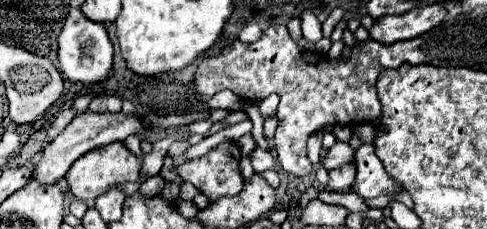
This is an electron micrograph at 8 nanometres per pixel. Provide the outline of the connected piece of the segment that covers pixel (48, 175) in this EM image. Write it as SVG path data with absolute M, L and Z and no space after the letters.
M83 112L83 114L77 114L69 126L55 138L51 140L43 150L41 150L41 158L39 162L35 164L33 168L33 176L31 180L43 184L43 186L51 186L51 184L57 184L65 178L65 174L69 172L71 164L81 158L85 152L89 150L95 150L95 148L101 148L101 146L107 146L111 142L123 142L129 134L143 134L147 130L145 122L141 118L135 118L135 116L125 116L125 114L93 114L93 112Z

